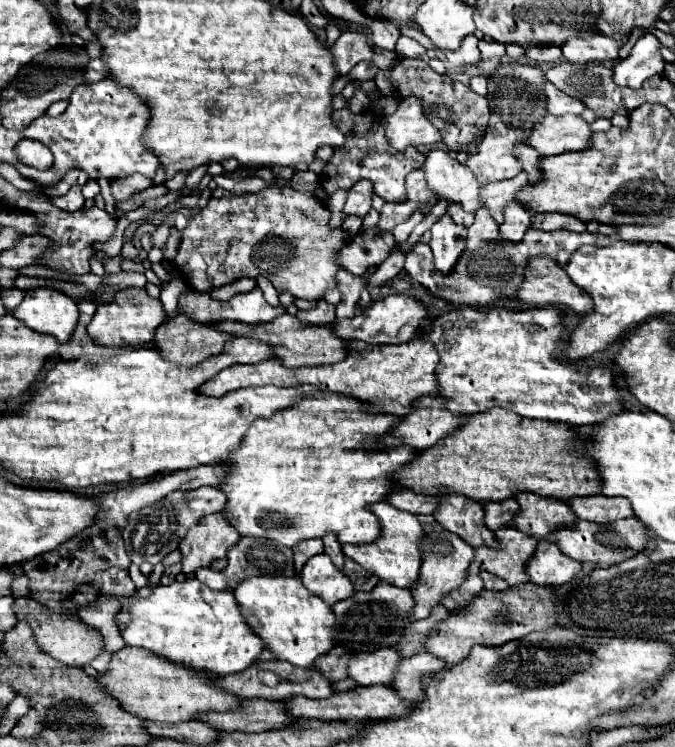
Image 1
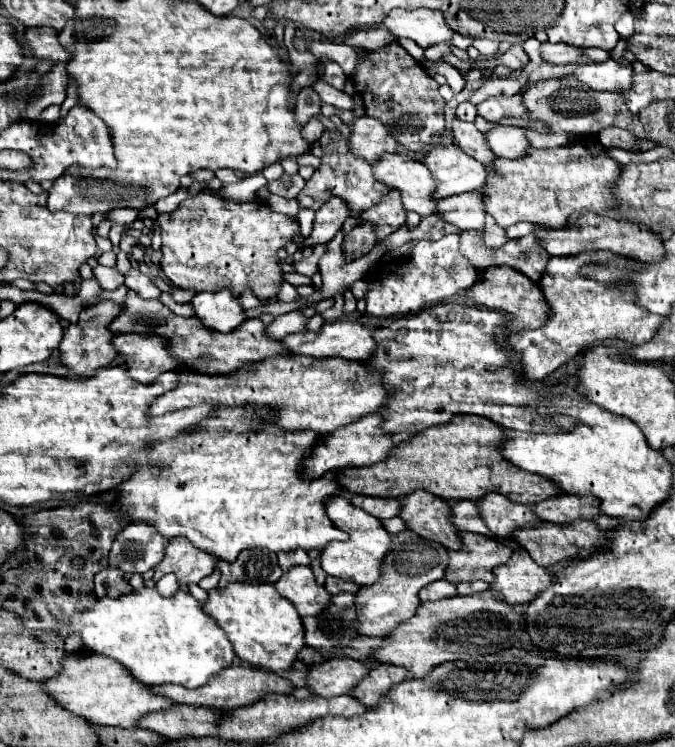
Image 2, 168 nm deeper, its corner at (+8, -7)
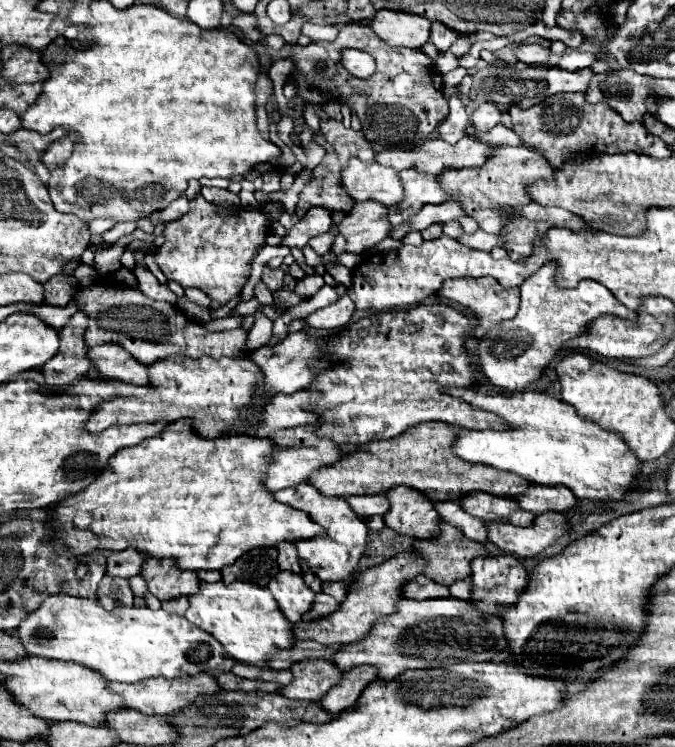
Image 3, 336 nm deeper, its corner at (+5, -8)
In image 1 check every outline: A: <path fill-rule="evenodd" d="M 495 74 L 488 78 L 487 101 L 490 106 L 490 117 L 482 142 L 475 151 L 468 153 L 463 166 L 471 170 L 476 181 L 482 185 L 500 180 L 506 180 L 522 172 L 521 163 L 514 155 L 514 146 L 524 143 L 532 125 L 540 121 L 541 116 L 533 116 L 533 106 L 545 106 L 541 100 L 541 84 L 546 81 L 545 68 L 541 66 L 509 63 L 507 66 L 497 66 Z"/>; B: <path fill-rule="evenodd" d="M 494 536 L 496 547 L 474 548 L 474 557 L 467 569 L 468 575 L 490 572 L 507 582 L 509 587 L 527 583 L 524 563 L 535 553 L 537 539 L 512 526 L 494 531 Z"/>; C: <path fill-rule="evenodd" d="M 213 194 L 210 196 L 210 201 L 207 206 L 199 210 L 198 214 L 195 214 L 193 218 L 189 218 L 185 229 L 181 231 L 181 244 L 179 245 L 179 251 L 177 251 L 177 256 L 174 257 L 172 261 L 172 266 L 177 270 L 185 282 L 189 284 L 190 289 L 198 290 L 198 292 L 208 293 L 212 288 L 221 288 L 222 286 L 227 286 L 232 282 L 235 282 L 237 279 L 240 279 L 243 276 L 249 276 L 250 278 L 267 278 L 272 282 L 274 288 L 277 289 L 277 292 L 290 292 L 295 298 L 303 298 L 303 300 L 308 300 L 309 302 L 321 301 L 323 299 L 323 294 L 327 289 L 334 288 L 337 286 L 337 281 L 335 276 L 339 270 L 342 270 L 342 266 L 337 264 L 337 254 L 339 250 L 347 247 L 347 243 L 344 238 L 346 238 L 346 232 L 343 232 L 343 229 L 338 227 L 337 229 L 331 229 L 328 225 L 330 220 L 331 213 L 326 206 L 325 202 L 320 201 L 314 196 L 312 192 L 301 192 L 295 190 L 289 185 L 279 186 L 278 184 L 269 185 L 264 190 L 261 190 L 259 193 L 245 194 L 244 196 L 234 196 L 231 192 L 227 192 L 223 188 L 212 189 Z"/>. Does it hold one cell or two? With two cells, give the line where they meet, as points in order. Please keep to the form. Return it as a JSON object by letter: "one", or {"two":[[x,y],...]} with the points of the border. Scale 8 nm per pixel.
{"A":"one","B":"one","C":"one"}

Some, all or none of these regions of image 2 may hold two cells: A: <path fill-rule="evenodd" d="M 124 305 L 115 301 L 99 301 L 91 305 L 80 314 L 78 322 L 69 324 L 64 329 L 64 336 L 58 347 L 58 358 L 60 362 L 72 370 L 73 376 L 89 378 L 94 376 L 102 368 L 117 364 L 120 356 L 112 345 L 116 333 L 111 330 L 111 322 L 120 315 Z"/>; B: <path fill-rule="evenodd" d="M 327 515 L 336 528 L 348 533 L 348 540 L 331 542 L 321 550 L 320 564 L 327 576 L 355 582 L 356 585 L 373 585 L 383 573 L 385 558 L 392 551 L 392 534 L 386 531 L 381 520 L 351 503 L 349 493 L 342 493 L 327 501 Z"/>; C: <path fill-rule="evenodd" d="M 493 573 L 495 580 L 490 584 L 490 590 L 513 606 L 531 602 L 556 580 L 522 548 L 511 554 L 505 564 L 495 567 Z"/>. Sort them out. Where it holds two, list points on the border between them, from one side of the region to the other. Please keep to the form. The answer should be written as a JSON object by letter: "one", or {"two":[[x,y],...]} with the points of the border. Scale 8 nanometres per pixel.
{"A":"one","B":"one","C":"one"}

